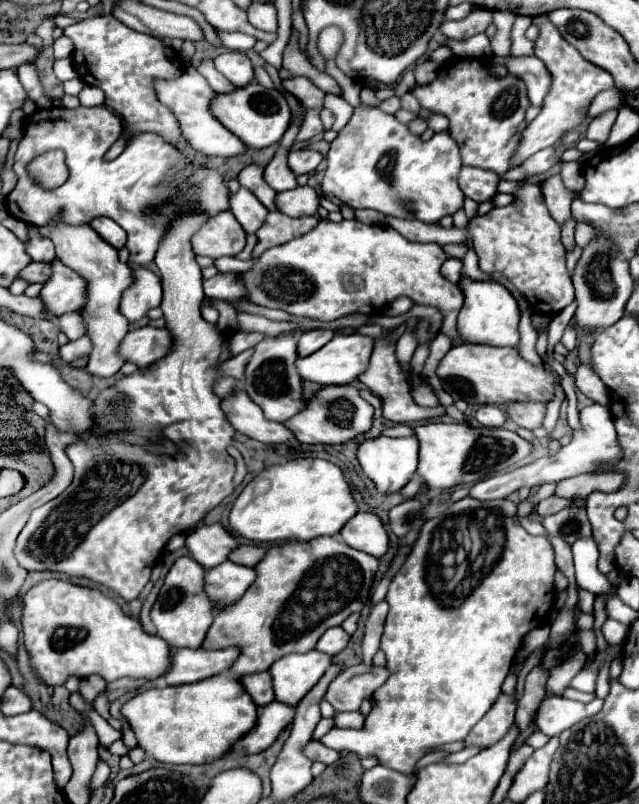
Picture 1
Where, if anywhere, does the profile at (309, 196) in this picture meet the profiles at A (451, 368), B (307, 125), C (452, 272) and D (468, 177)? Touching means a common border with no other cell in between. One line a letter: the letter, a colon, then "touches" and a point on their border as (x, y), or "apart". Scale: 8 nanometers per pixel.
A: apart
B: apart
C: apart
D: apart

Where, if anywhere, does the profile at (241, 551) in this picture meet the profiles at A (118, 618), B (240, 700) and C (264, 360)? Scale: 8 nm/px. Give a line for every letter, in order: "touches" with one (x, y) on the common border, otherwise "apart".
A: apart
B: apart
C: apart

